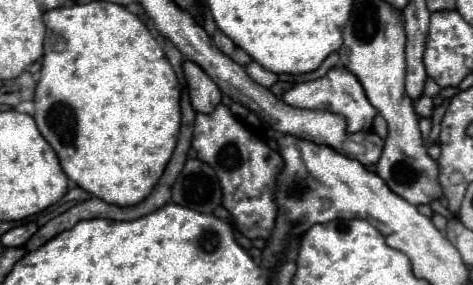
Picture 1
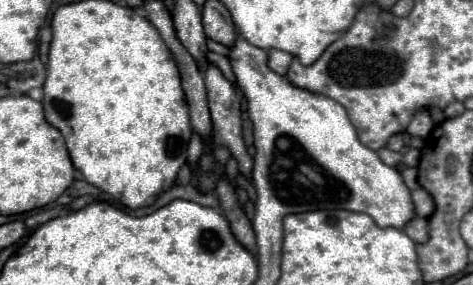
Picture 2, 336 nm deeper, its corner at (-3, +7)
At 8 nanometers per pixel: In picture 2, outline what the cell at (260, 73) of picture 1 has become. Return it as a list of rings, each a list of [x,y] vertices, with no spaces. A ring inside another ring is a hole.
[[[278,49],[268,51],[268,65],[270,65],[270,69],[274,69],[280,75],[286,75],[290,61],[292,61],[292,55],[286,51],[278,51]]]

